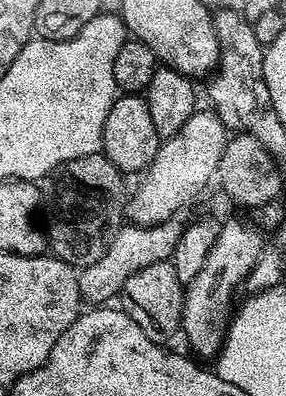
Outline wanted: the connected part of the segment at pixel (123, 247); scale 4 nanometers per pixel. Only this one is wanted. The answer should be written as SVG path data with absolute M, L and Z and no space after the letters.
M172 218L155 225L126 223L115 234L115 238L107 246L103 258L99 262L91 262L91 266L77 272L79 294L82 301L89 306L105 306L116 301L121 295L123 286L131 274L139 274L139 270L147 266L155 266L155 262L173 259L175 246L179 246L179 238L183 227L180 219Z

